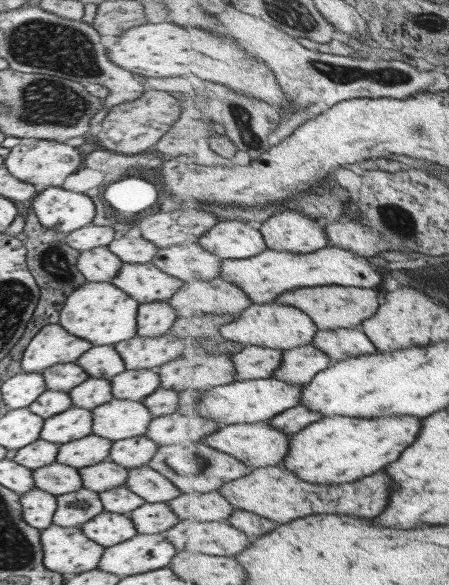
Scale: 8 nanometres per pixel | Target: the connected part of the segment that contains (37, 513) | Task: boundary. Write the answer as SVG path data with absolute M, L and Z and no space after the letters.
M33 486L19 496L21 517L29 526L41 531L51 525L51 517L57 507L57 498Z

